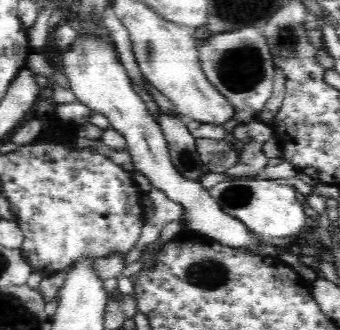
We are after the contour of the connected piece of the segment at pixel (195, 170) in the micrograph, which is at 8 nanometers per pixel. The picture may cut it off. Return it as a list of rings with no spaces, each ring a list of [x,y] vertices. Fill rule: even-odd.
[[[161,111],[161,118],[158,122],[168,144],[168,151],[173,166],[183,176],[200,181],[201,175],[206,170],[204,163],[199,157],[195,137],[191,135],[187,126],[179,119],[178,115],[165,115]]]

